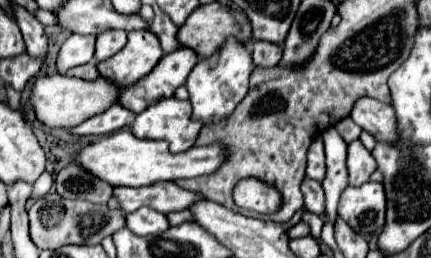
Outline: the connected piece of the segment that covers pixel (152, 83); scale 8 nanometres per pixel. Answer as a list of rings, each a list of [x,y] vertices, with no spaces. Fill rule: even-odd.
[[[181,47],[175,53],[165,55],[163,61],[159,61],[155,67],[155,73],[149,73],[143,77],[143,81],[137,81],[135,85],[121,91],[119,103],[133,113],[141,113],[149,105],[173,97],[177,87],[185,85],[187,75],[197,65],[197,61],[199,55],[189,47]]]

